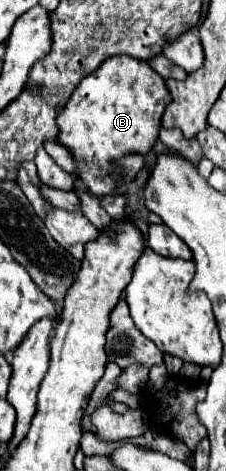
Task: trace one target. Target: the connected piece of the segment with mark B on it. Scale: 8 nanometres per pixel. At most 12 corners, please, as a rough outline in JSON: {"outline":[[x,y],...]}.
{"outline":[[108,58],[56,116],[76,178],[126,194],[172,96]]}

